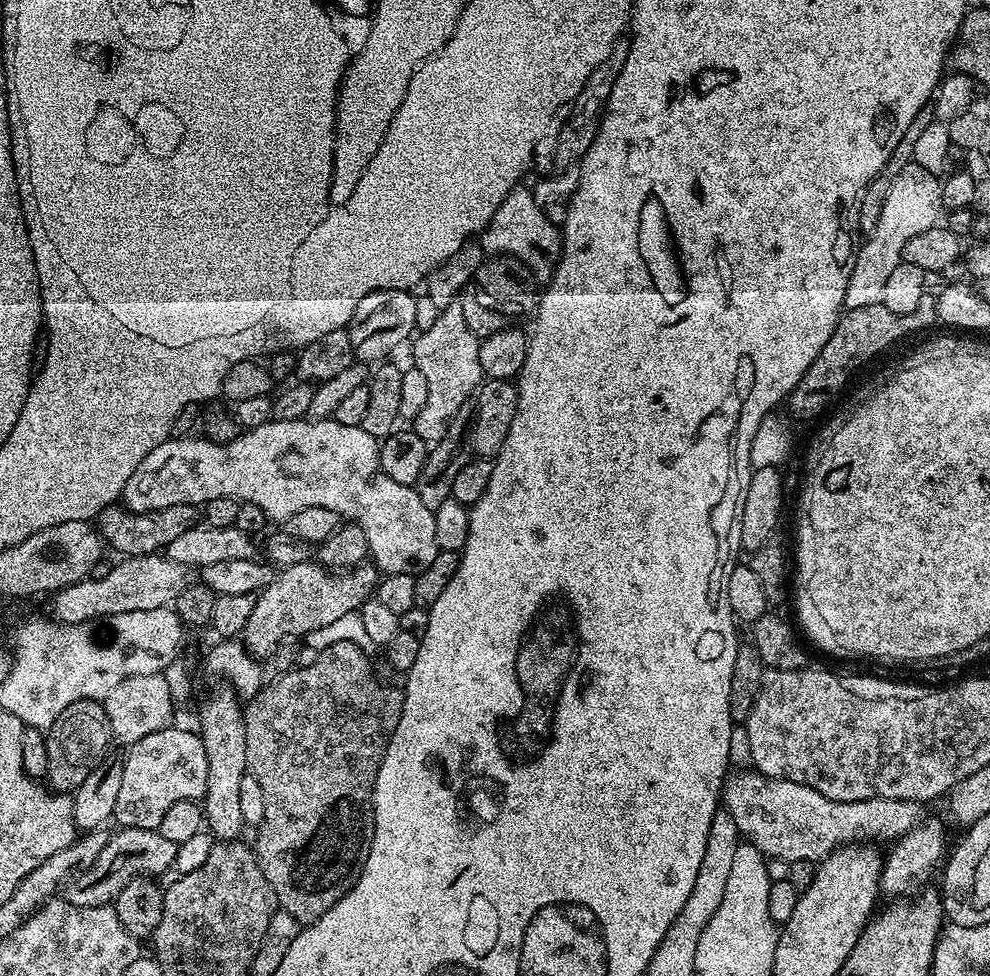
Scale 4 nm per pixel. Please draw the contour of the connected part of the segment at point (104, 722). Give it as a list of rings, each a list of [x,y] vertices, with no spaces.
[[[99,700],[70,702],[70,706],[66,706],[66,710],[62,710],[62,714],[58,714],[51,728],[47,729],[46,737],[46,780],[61,794],[75,793],[76,788],[82,786],[82,782],[86,782],[86,774],[90,774],[90,770],[98,767],[109,755],[108,744],[113,743],[110,718],[106,718],[106,710]]]

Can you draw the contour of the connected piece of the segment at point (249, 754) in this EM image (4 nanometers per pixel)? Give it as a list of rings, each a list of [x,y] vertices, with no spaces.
[[[349,641],[335,642],[329,648],[317,651],[309,664],[288,672],[277,678],[273,684],[265,683],[260,692],[252,700],[243,705],[244,725],[246,726],[246,762],[248,771],[258,778],[258,786],[262,786],[262,798],[266,805],[266,815],[262,817],[258,831],[255,833],[254,851],[256,860],[260,863],[262,874],[266,874],[266,882],[276,892],[277,905],[283,911],[289,912],[302,926],[313,924],[334,902],[344,895],[358,882],[362,870],[366,866],[366,858],[372,849],[374,838],[374,786],[378,778],[378,770],[382,766],[382,758],[386,754],[386,746],[390,746],[390,738],[398,726],[398,718],[402,718],[402,702],[404,693],[399,687],[391,688],[388,684],[379,684],[372,673],[372,664],[368,661],[367,651]]]

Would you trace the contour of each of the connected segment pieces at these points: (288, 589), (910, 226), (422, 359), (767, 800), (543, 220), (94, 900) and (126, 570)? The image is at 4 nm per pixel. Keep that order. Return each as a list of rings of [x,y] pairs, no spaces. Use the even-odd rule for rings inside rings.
[[[319,562],[281,567],[273,575],[272,581],[261,592],[255,593],[254,610],[251,611],[249,621],[246,622],[242,633],[243,644],[256,658],[268,656],[283,640],[288,640],[291,636],[304,638],[311,631],[321,630],[324,626],[329,626],[332,622],[337,621],[338,618],[357,611],[375,593],[377,583],[378,569],[371,562],[364,562],[347,570],[329,570]]]
[[[914,161],[907,163],[898,172],[898,177],[894,178],[890,193],[883,202],[878,222],[867,235],[867,241],[857,251],[855,266],[846,288],[845,309],[861,309],[862,306],[879,303],[887,278],[894,267],[902,262],[906,242],[939,223],[940,212],[943,213],[944,210],[941,186],[938,174],[922,168]]]
[[[453,302],[435,313],[436,321],[415,337],[411,363],[422,372],[427,381],[427,399],[420,413],[414,419],[414,431],[418,438],[431,446],[444,439],[450,422],[464,404],[480,387],[485,379],[482,366],[478,362],[480,340],[475,332],[466,326],[463,303]]]
[[[755,770],[737,772],[740,772],[737,776],[727,777],[722,793],[723,811],[734,818],[741,837],[773,861],[784,860],[792,864],[810,859],[819,862],[838,848],[872,838],[868,836],[896,842],[922,820],[921,805],[914,800],[870,798],[838,802],[798,782],[773,780]]]
[[[524,187],[512,188],[506,198],[502,198],[498,210],[494,210],[494,218],[490,218],[488,227],[480,233],[478,243],[485,253],[507,254],[512,259],[519,260],[533,277],[536,275],[541,282],[547,282],[551,280],[552,271],[560,261],[562,232],[557,223],[547,216],[535,191],[531,187]]]
[[[120,828],[109,835],[106,846],[98,858],[83,872],[68,880],[63,889],[63,899],[74,906],[111,905],[122,894],[122,886],[135,876],[159,877],[159,872],[171,869],[176,863],[177,845],[170,838],[162,838],[160,831],[154,828]]]
[[[164,554],[130,556],[119,561],[105,576],[97,580],[85,578],[69,588],[61,588],[51,597],[52,608],[61,621],[81,624],[87,620],[102,620],[105,616],[126,614],[130,610],[167,608],[186,590],[190,583],[190,568],[169,560]]]

